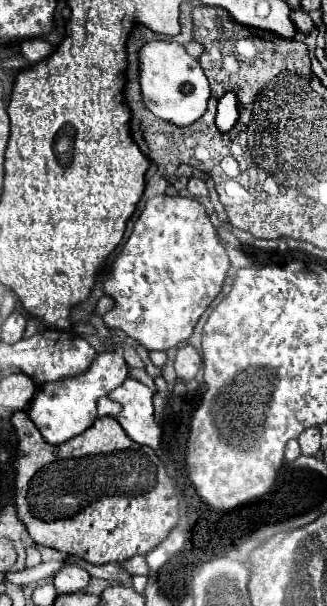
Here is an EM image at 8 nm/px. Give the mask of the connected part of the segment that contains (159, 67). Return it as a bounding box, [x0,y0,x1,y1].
[139,40,209,126]

